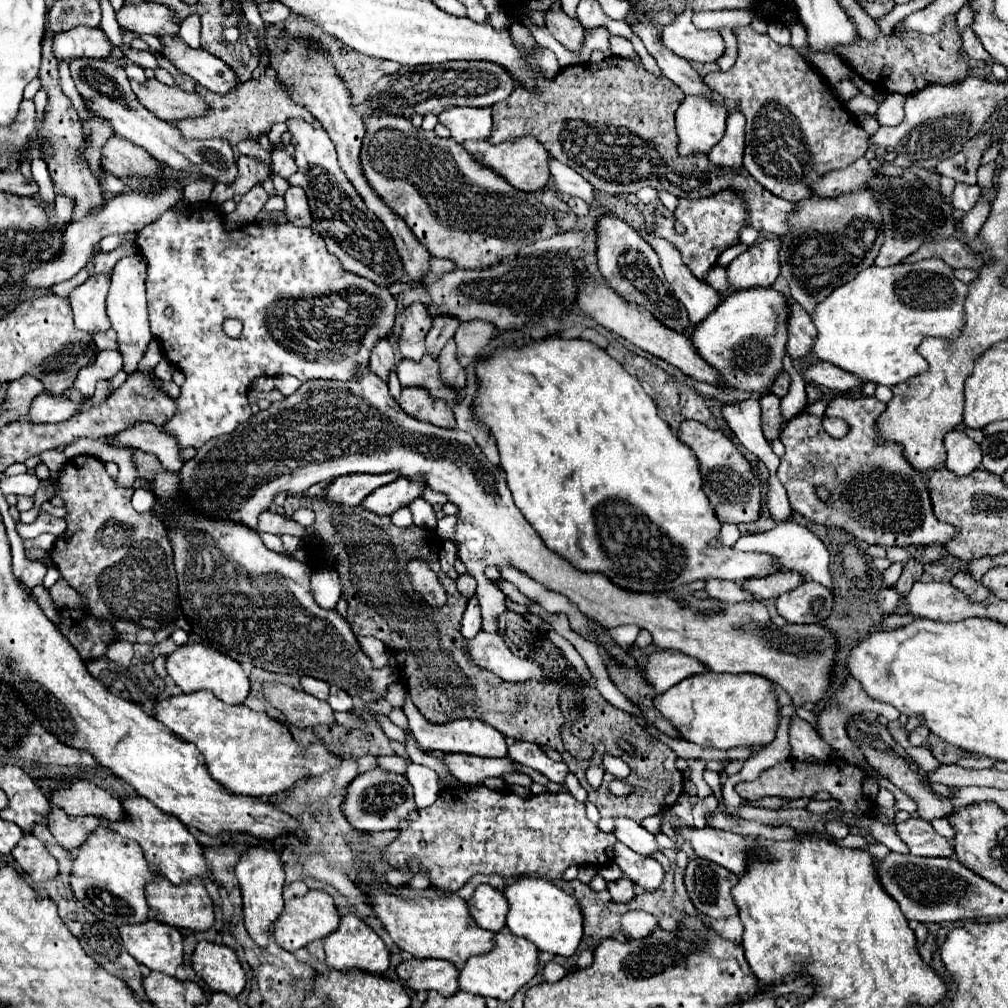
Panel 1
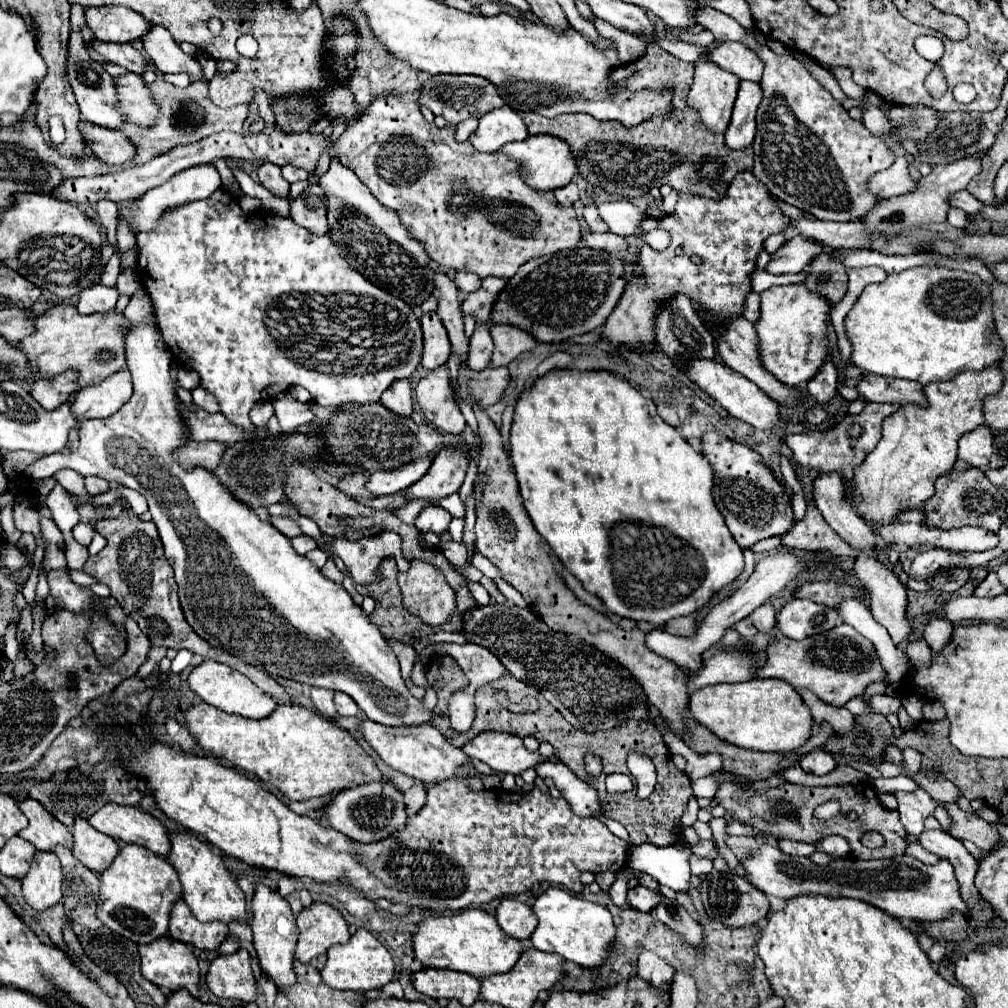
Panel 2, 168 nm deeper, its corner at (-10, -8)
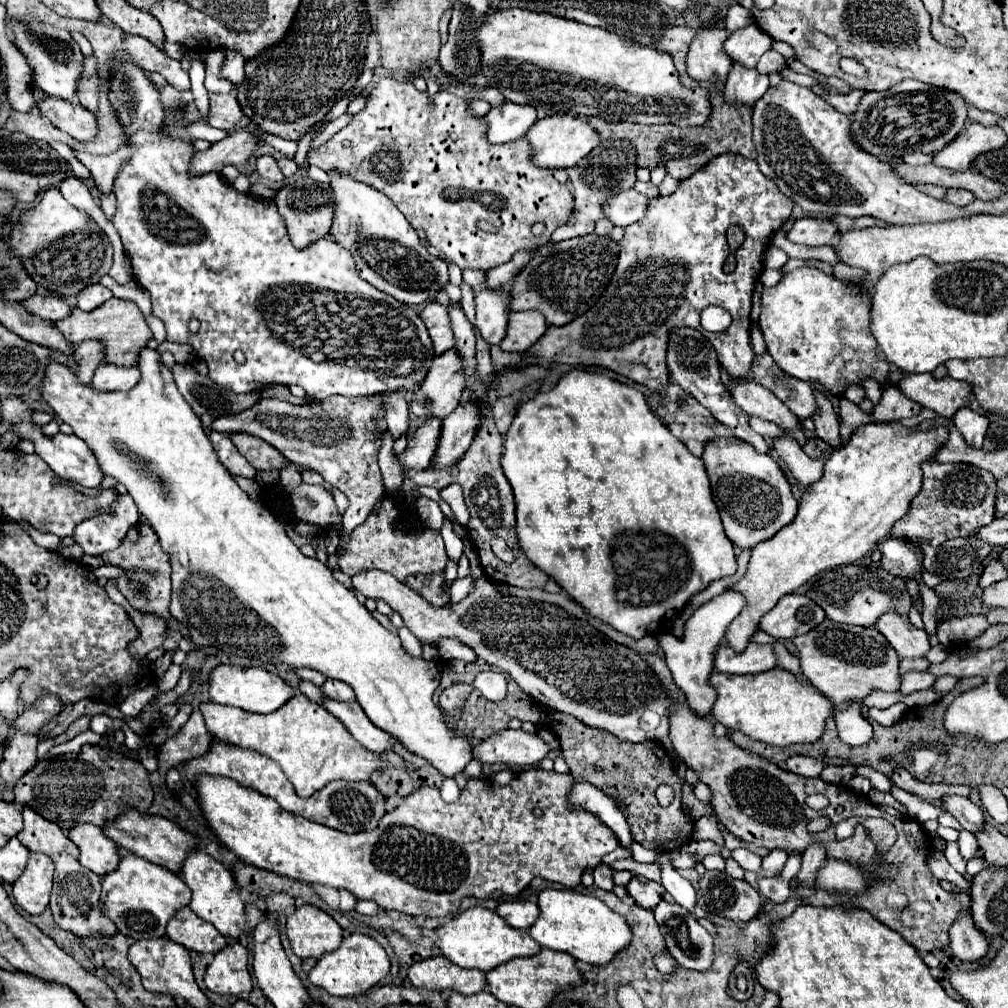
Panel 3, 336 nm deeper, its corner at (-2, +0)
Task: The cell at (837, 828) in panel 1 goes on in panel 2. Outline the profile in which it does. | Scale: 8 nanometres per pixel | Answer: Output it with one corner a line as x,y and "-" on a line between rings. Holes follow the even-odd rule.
830,835
830,837
824,837
820,841
818,851
824,851
832,857
846,857
850,853
850,843
840,835

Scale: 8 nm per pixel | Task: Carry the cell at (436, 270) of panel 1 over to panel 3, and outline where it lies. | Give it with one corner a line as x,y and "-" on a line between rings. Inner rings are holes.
466,269
464,271
464,281
468,283
468,285
472,285
474,289
478,289
484,281
486,281
486,271
476,271
476,269

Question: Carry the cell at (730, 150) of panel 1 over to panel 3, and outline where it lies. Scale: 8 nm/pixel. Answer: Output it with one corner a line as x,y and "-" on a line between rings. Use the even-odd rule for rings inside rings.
732,65
726,81
726,99
728,103
754,105
764,91
768,89
768,75
758,73
756,69
744,69
742,65

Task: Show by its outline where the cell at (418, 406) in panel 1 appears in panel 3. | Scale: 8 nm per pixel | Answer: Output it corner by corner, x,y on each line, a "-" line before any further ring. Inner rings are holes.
450,349
434,359
424,383
414,393
410,411
418,417
444,419
458,407
464,389
464,363
456,349

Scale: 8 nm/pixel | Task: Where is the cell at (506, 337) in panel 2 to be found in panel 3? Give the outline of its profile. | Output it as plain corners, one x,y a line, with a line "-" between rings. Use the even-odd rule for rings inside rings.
536,311
510,313
508,333
502,339
500,347
504,351
524,353
530,345
534,345
546,333
546,329
548,329
548,323
544,321
542,313
536,313

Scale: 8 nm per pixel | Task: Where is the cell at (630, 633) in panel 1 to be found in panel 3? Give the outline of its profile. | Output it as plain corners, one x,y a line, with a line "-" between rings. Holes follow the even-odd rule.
724,591
722,595
714,597
712,601
708,601
706,605
702,605
694,611
694,615
686,623
682,639
676,639
670,633
664,633
658,637
666,663
668,663
668,669
672,671
674,683
686,695
686,701
696,715
708,717
712,711
712,705
716,703
716,689
712,689
712,685
708,685
712,671
714,671
712,669
712,653
716,653
716,645
720,645
720,641
724,641
724,633
726,633
728,625
742,611
744,603
746,603
744,595
740,595
736,591

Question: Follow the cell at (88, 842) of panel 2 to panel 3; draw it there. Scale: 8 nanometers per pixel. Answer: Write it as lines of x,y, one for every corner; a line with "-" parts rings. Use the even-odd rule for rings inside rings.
84,823
84,825
70,829
68,837
80,849
82,867
90,869
96,875
108,875
118,867
118,863
120,863
118,847
112,839
108,839
104,835
104,831
100,827

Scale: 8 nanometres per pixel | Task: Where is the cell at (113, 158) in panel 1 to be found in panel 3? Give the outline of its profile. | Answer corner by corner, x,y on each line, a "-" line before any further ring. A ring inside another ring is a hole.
44,97
40,105
36,105
40,115
50,119
60,131
66,131
78,141
92,141
96,137
96,117
70,101
60,101
58,97

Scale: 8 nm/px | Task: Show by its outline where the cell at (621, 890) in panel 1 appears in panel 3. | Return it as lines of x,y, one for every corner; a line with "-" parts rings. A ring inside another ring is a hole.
632,877
626,889
636,899
636,903
644,909
654,909
662,901
662,895
666,891
660,883
648,881
644,877

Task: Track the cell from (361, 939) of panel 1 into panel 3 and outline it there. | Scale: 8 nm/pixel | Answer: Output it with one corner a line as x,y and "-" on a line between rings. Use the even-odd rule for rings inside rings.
352,933
344,937
342,945
336,951
326,953
322,959
318,959
308,979
312,985
324,989
334,997
356,997
378,985
378,981
382,981
388,975
388,971
390,971
390,959
386,951
372,937

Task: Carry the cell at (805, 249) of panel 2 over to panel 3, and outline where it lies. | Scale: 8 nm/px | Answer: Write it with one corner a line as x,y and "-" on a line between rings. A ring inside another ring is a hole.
802,217
792,227
792,241
802,245
830,245
834,241
834,235
838,233
836,225
826,219
816,217

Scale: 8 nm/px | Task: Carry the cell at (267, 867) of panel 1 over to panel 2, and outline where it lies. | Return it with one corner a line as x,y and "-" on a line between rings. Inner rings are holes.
258,883
254,887
250,927
254,931
254,947
256,947
262,971
266,971
274,979
278,989
292,985
296,981
296,973
292,969
292,959
294,959
296,941
298,941
298,929
296,929
296,917
290,909
288,899
284,899
276,889
272,889
264,883

